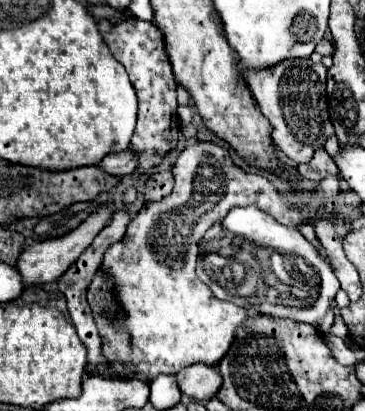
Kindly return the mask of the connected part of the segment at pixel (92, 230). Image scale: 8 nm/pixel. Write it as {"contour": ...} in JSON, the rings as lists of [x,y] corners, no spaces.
{"contour":[[[99,207],[95,215],[91,215],[89,219],[85,219],[77,229],[69,231],[67,235],[57,237],[57,239],[51,239],[51,241],[33,243],[31,247],[27,247],[27,249],[19,255],[19,261],[17,261],[17,269],[19,269],[21,277],[23,277],[25,287],[33,287],[33,285],[57,281],[57,279],[71,267],[71,263],[73,263],[75,259],[79,259],[79,255],[91,245],[91,241],[95,239],[95,235],[107,225],[109,217],[111,217],[111,209]]]}

